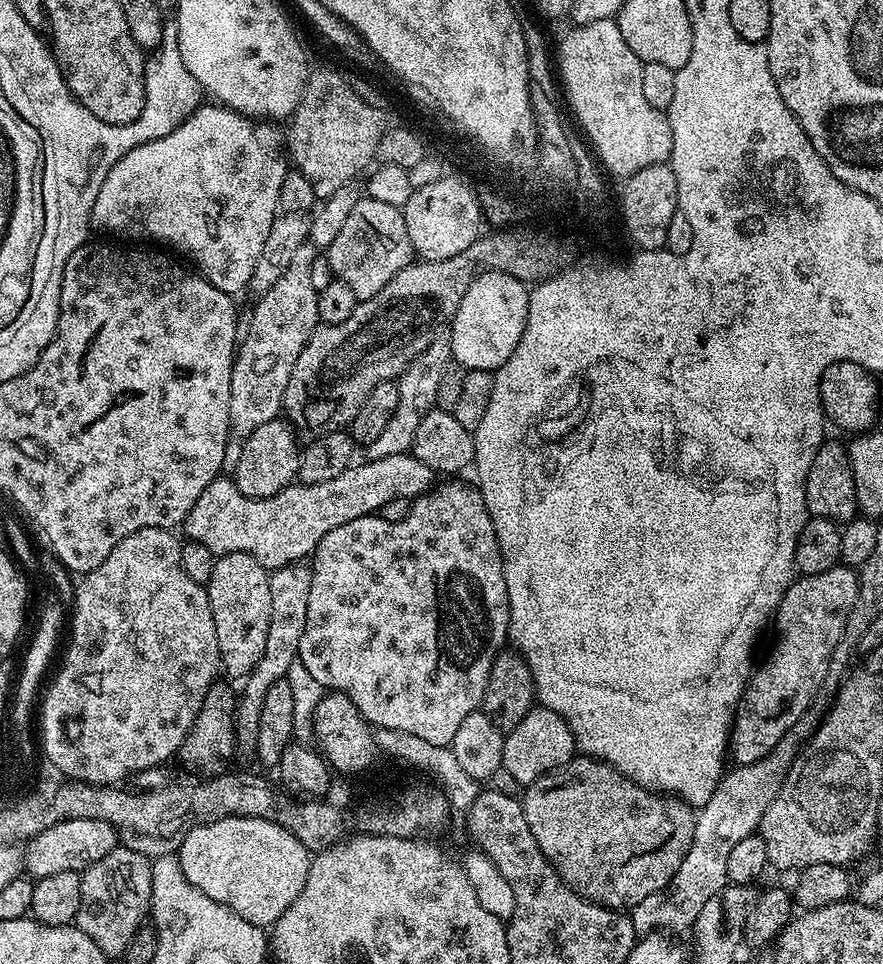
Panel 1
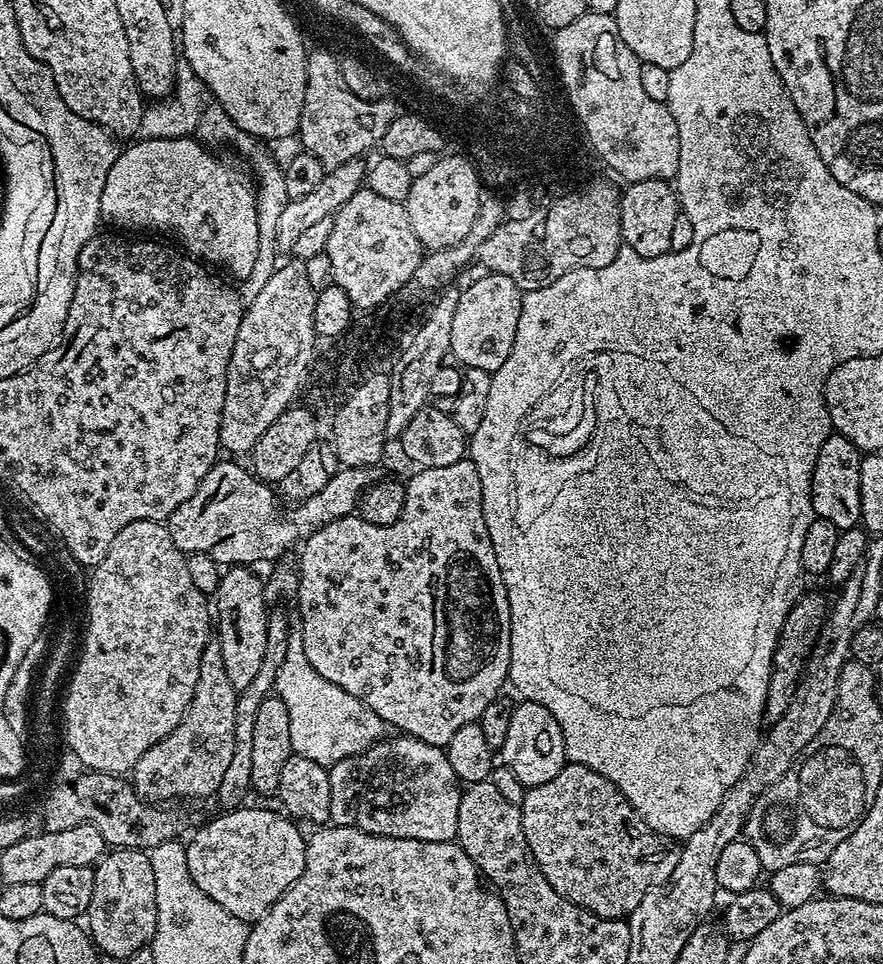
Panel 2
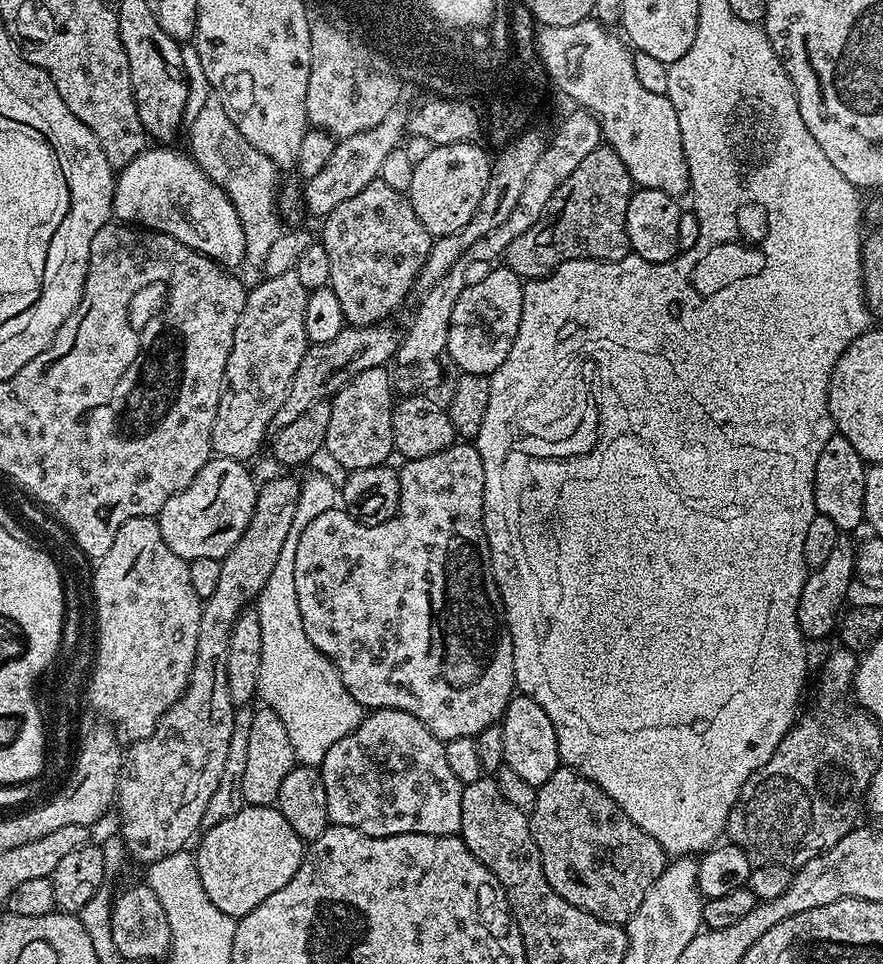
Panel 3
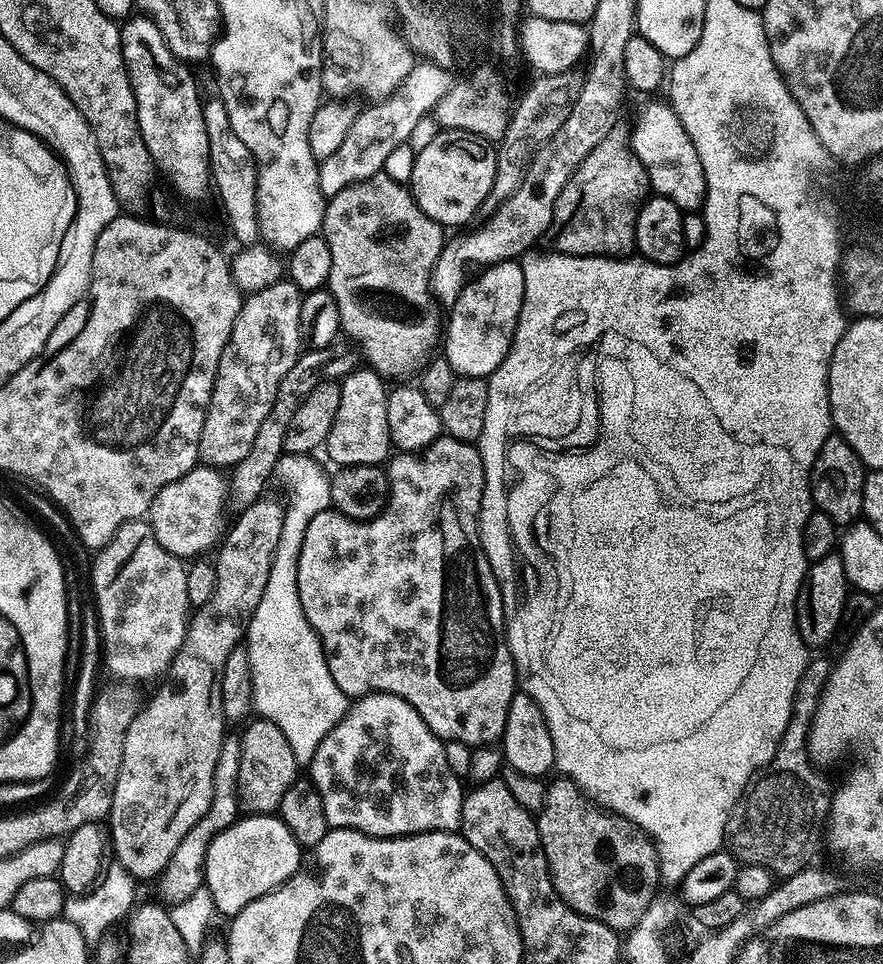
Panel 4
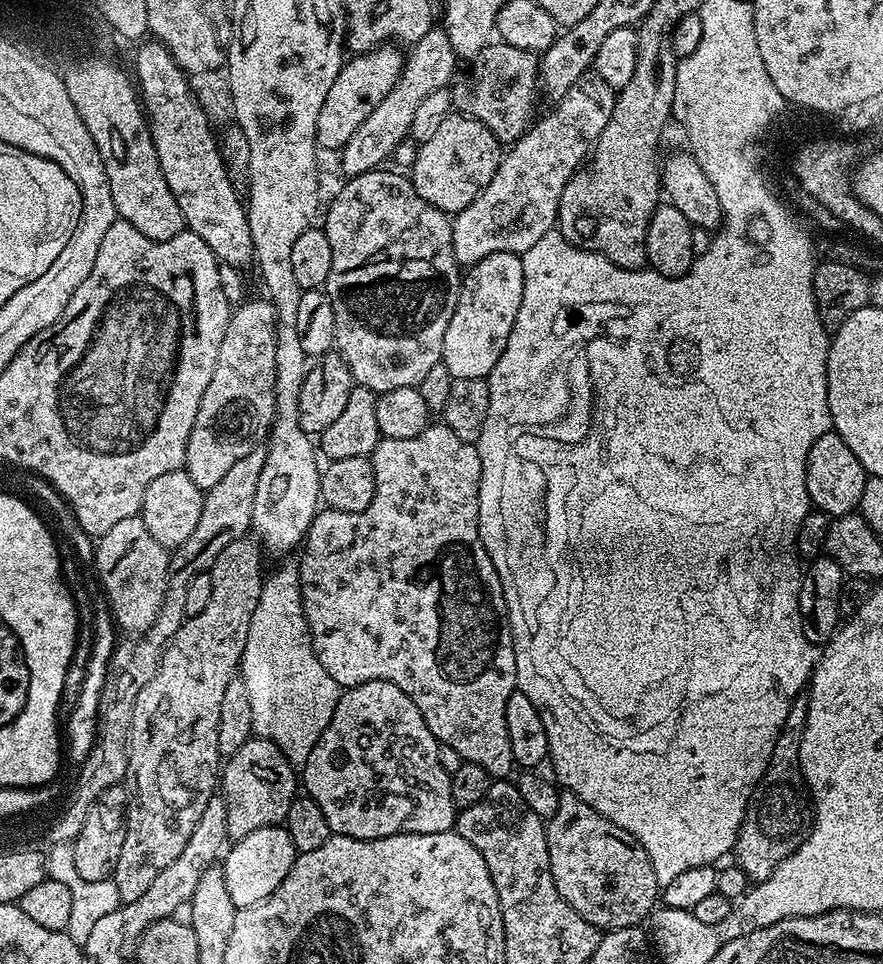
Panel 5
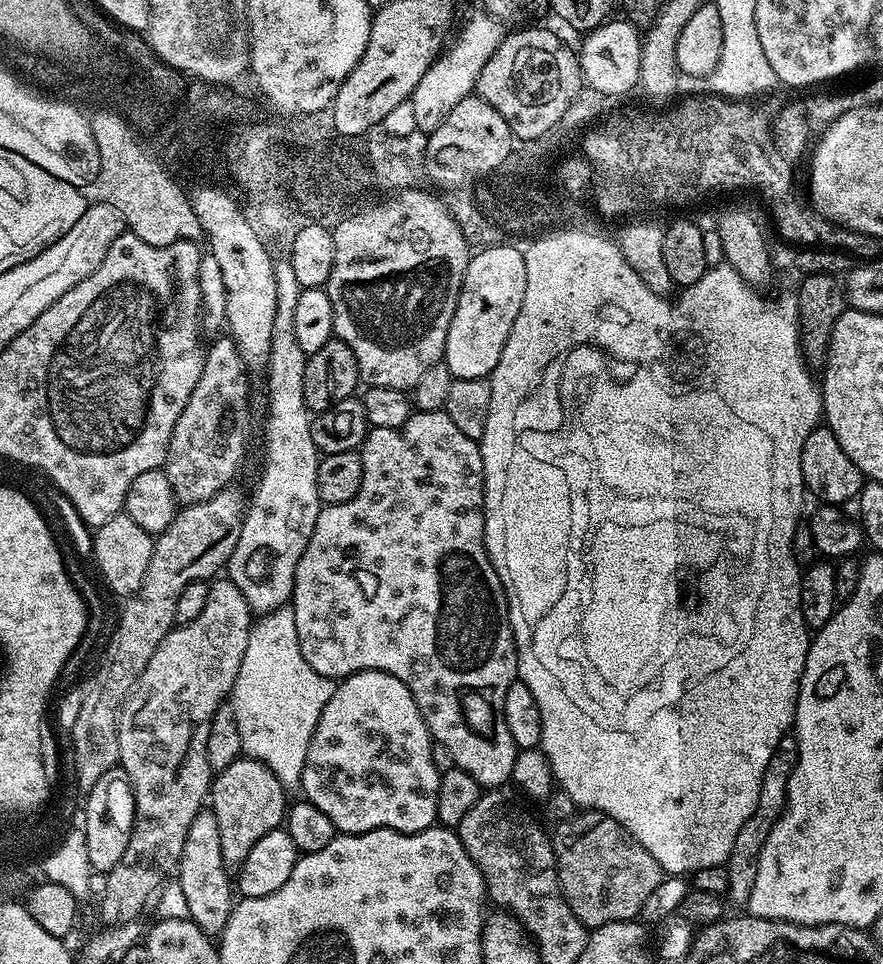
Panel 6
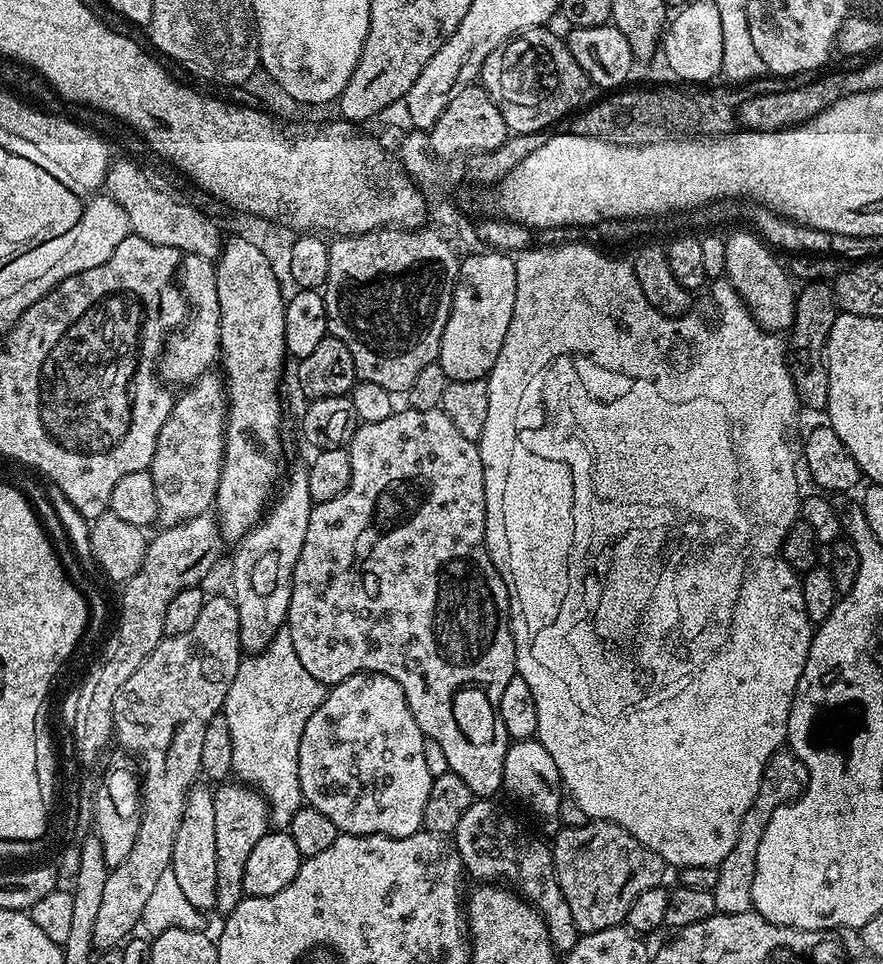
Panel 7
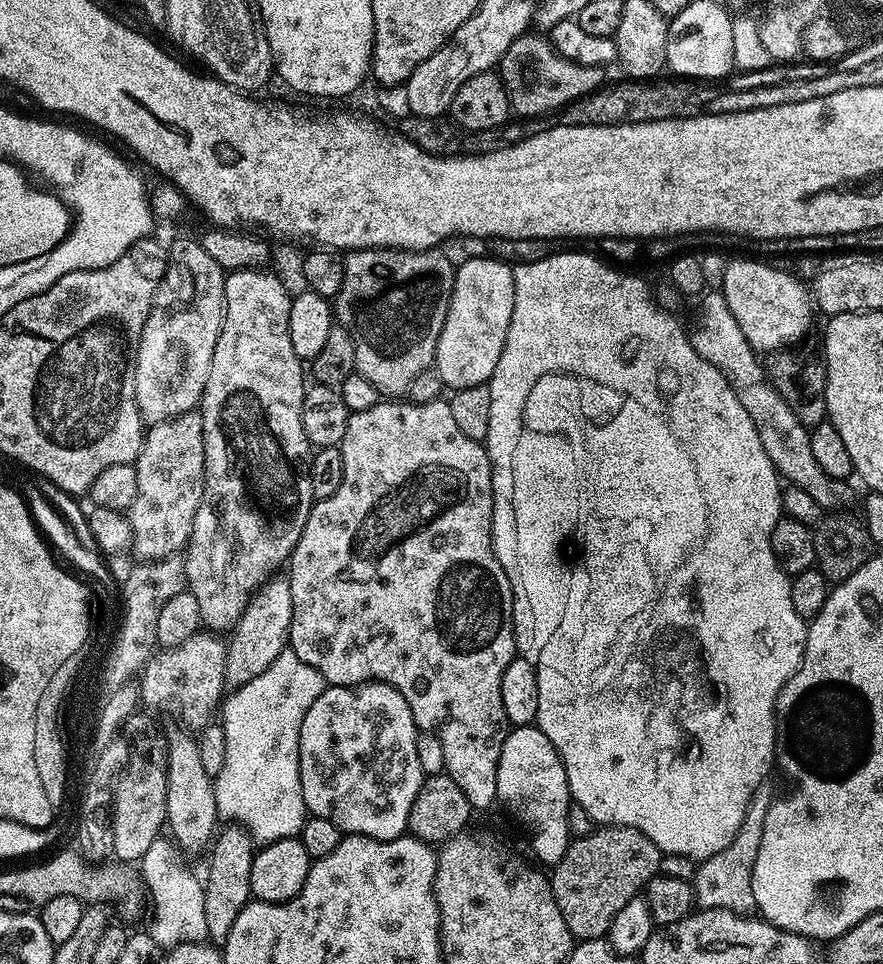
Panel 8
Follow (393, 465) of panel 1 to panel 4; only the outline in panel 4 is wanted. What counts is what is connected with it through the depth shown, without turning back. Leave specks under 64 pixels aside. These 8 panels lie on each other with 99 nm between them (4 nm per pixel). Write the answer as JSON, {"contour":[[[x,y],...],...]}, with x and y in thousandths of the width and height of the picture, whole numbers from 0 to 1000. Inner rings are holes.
{"contour":[[[223,483],[206,492],[202,500],[193,500],[193,504],[179,508],[165,538],[172,545],[174,558],[179,558],[193,575],[222,579],[243,560],[254,527],[256,531],[255,495],[239,483]]]}

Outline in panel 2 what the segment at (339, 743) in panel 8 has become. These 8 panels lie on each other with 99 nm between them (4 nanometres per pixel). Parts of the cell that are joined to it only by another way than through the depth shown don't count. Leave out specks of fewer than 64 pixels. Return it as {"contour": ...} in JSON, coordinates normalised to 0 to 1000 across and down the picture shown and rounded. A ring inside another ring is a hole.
{"contour":[[[444,761],[413,780],[387,786],[371,798],[375,854],[387,859],[409,859],[425,867],[464,869],[478,873],[512,873],[519,861],[519,832],[523,814],[510,796],[502,775],[484,772],[461,761]]]}

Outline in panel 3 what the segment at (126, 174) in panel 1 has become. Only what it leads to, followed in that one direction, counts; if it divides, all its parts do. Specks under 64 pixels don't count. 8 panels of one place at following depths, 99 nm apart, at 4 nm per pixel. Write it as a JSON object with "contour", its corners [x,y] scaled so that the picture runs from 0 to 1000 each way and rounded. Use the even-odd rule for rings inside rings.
{"contour":[[[168,151],[131,183],[131,196],[127,202],[127,222],[133,229],[146,234],[157,234],[163,239],[186,241],[189,245],[202,247],[230,266],[236,266],[246,274],[263,280],[276,270],[279,249],[271,230],[270,220],[260,205],[224,174],[216,161],[198,158],[195,151]]]}

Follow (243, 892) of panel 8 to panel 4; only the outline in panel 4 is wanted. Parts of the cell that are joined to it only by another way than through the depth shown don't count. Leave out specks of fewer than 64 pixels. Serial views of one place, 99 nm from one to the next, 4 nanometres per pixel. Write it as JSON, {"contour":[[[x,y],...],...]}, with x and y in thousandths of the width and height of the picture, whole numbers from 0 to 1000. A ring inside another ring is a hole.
{"contour":[[[290,745],[281,753],[276,763],[271,765],[272,789],[267,825],[272,827],[272,836],[277,843],[308,844],[316,839],[324,820],[328,820],[328,815],[337,808],[333,778],[328,778],[328,770],[324,770],[324,761],[319,761],[319,757],[310,753],[310,749]]]}

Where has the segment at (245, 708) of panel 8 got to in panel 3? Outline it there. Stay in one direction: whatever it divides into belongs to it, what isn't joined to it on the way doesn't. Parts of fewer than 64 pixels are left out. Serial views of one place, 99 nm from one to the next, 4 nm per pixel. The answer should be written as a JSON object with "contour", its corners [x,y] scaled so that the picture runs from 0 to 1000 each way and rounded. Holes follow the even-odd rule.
{"contour":[[[349,494],[340,498],[337,525],[333,525],[333,541],[328,541],[328,550],[324,554],[324,562],[319,562],[310,592],[306,594],[306,600],[301,600],[301,608],[297,608],[288,623],[288,633],[297,649],[297,691],[292,695],[290,717],[298,733],[310,737],[310,741],[319,745],[319,753],[324,753],[324,762],[328,766],[328,774],[333,774],[336,789],[350,795],[361,795],[369,786],[369,778],[374,778],[383,766],[392,766],[392,761],[403,756],[414,742],[414,735],[399,723],[396,716],[392,716],[383,695],[361,676],[356,666],[347,662],[347,654],[342,649],[342,633],[337,633],[337,612],[333,612],[333,575],[337,571],[337,558],[342,550],[347,550],[347,546],[360,537],[360,533],[377,530],[382,523],[382,499],[370,498],[367,494]]]}

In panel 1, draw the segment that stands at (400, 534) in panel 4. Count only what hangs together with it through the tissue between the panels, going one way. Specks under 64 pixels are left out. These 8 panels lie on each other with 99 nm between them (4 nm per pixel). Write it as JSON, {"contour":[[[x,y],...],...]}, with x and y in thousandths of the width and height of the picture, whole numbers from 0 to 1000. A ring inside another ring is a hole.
{"contour":[[[495,501],[488,510],[465,520],[460,537],[451,541],[435,539],[429,533],[401,537],[401,541],[392,541],[392,546],[374,550],[374,554],[369,554],[369,558],[360,562],[351,578],[353,603],[351,616],[347,620],[347,651],[342,654],[339,689],[347,691],[351,703],[356,703],[356,707],[360,707],[364,715],[392,720],[396,728],[405,732],[418,752],[455,757],[460,761],[478,766],[481,770],[492,770],[492,774],[511,773],[519,753],[528,746],[528,741],[540,738],[547,731],[550,707],[555,703],[555,691],[559,691],[563,680],[567,679],[572,671],[570,668],[575,664],[575,617],[566,567],[542,505],[531,502]]]}

